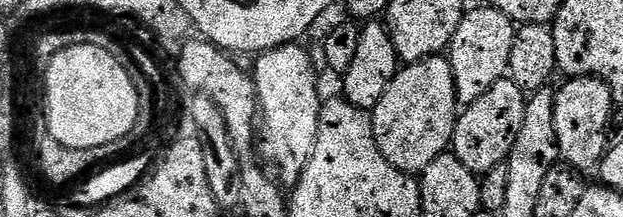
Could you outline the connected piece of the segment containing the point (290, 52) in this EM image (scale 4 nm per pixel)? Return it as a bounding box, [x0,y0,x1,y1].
[254,43,322,187]

